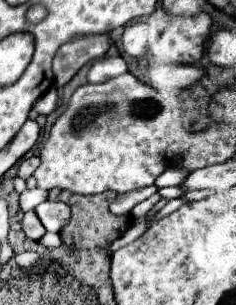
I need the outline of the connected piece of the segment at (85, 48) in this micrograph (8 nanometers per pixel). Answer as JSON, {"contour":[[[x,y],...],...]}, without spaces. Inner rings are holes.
{"contour":[[[108,34],[78,36],[60,46],[52,63],[55,88],[63,87],[88,62],[102,58],[110,48]]]}

